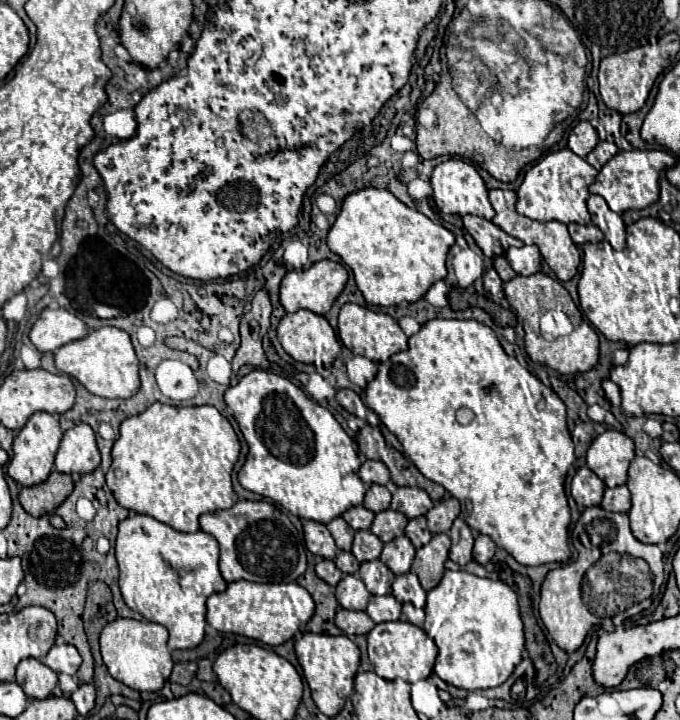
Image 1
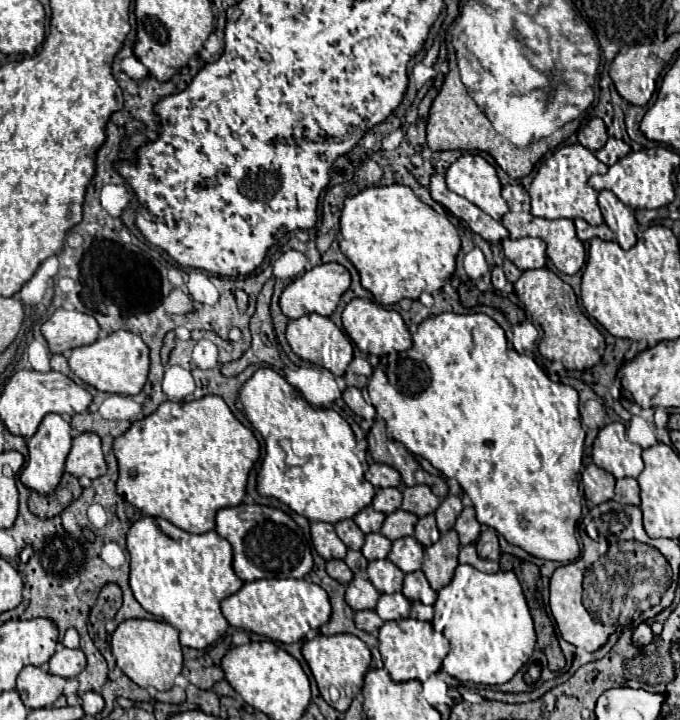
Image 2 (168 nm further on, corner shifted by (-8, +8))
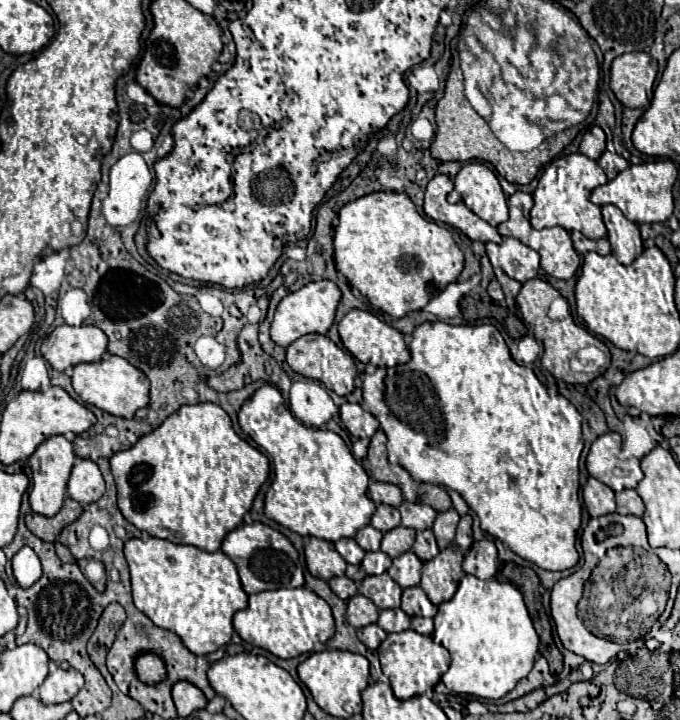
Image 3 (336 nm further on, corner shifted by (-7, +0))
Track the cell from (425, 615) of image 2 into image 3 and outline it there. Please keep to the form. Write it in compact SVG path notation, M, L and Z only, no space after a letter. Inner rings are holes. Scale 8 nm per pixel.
M422 616L412 618L412 630L420 632L420 634L432 634L432 630L434 630L432 618L422 618Z

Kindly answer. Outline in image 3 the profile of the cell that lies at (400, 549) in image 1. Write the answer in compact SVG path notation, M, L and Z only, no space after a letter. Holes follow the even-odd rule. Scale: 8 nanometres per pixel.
M404 552L402 556L392 560L388 576L400 588L412 588L412 586L420 584L420 568L422 568L420 558L416 558L414 552Z

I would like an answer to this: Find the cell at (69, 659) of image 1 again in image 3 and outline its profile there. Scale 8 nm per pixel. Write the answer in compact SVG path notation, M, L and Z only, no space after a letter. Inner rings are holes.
M56 668L38 688L38 698L42 704L62 704L72 700L80 688L84 686L82 674L76 674L76 670L62 670Z

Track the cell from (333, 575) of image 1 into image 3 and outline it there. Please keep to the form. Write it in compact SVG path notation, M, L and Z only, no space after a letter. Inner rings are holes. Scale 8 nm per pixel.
M336 576L336 578L328 580L328 584L330 584L332 592L334 592L338 598L342 598L342 600L348 600L348 598L352 598L352 596L358 594L356 584L354 584L350 578L346 578L346 576Z

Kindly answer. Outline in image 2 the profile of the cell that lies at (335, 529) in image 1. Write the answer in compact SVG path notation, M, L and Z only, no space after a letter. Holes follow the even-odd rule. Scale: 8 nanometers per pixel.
M351 518L337 522L337 524L335 524L335 530L337 530L339 538L345 542L347 548L351 548L351 550L361 550L365 536L363 536L363 532L359 530L359 526L357 526Z

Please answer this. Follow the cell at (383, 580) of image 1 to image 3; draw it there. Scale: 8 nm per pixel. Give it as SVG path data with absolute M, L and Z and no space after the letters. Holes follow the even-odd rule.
M380 574L380 576L366 576L358 588L358 592L366 598L370 598L378 610L386 610L386 608L400 608L400 596L402 596L402 588L388 576L388 574Z

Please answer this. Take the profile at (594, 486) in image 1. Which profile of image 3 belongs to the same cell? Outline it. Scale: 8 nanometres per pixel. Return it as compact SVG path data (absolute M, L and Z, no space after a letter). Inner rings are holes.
M588 478L586 486L582 488L582 496L584 496L584 506L590 516L604 516L616 510L614 492L606 484L598 482L596 478Z

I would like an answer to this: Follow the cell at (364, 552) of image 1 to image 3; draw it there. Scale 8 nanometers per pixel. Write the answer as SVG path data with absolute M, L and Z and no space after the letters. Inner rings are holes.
M368 552L362 560L362 568L366 570L366 574L384 574L392 564L392 558L388 558L388 554L384 552Z

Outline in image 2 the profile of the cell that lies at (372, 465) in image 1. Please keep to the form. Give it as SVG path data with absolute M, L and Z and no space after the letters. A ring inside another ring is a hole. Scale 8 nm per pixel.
M373 462L373 464L367 468L365 478L367 478L375 488L397 486L397 484L401 482L401 476L399 476L399 472L397 472L393 466L379 464L379 462Z

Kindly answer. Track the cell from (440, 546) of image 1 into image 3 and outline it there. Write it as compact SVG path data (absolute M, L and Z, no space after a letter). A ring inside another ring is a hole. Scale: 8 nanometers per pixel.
M452 544L446 550L442 550L436 558L424 562L420 588L428 594L432 604L438 606L454 596L458 582L464 576L462 560L462 550L456 544Z

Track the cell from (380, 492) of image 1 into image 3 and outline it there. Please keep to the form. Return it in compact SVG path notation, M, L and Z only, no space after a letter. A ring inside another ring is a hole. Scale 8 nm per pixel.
M378 506L370 524L384 534L384 532L400 526L400 512L398 512L398 508L392 508L392 506Z

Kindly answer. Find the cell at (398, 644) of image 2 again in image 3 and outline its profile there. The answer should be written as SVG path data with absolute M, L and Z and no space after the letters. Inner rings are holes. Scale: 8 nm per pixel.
M404 630L400 634L388 634L388 638L378 648L382 672L390 678L394 696L398 700L410 700L414 696L424 694L426 690L434 688L442 674L450 666L450 654L444 646L436 644L432 636L422 636L414 630Z

